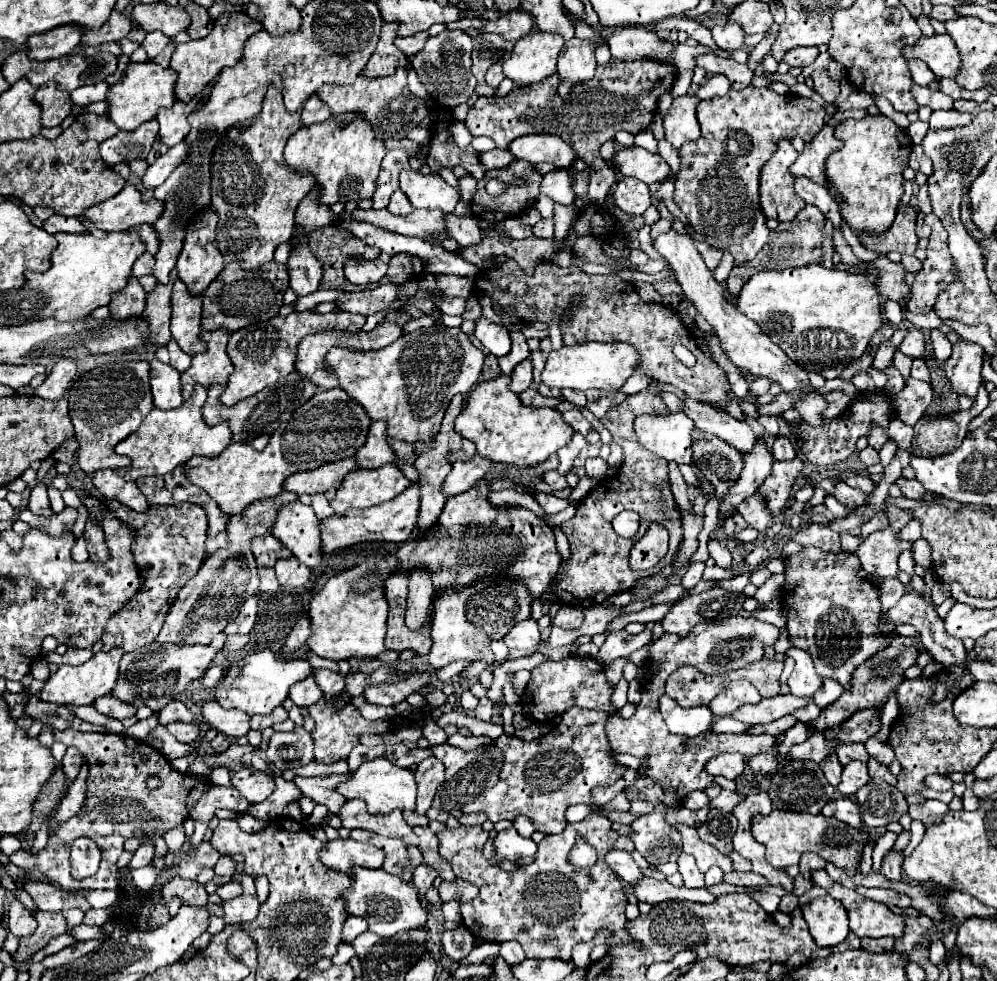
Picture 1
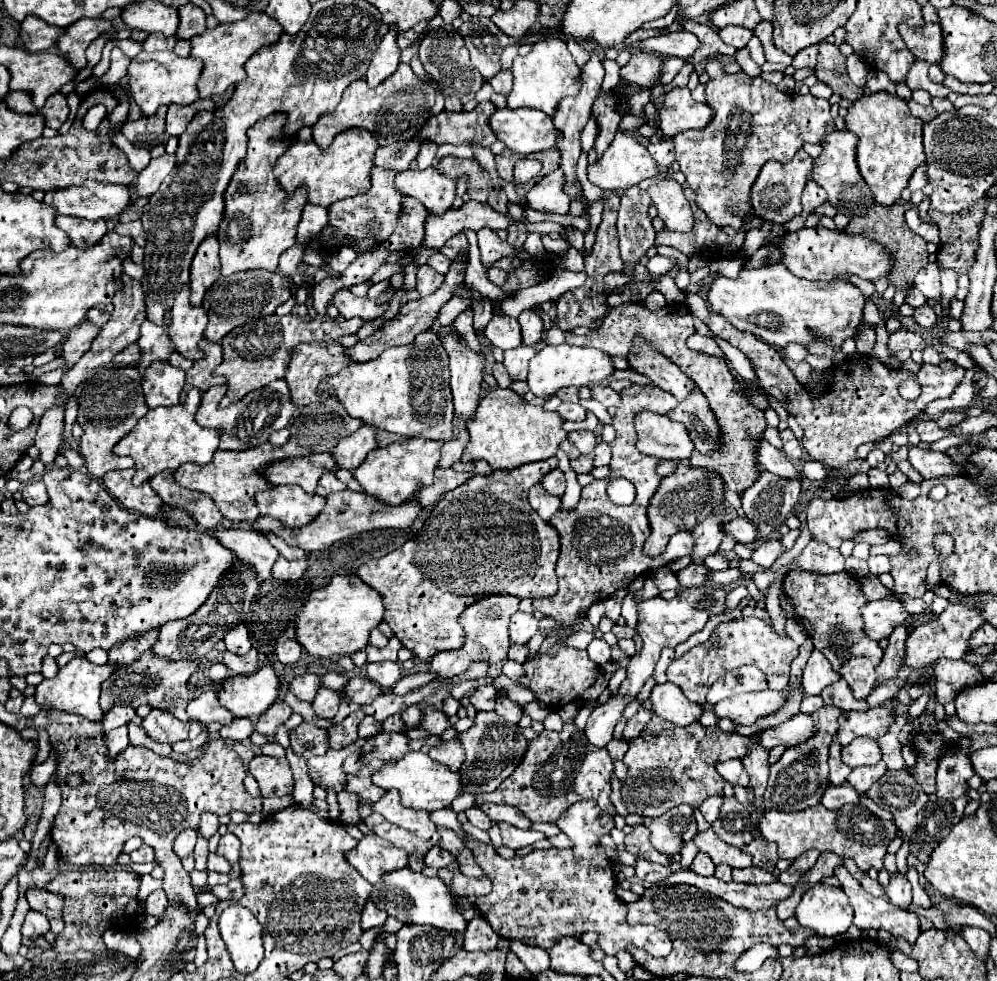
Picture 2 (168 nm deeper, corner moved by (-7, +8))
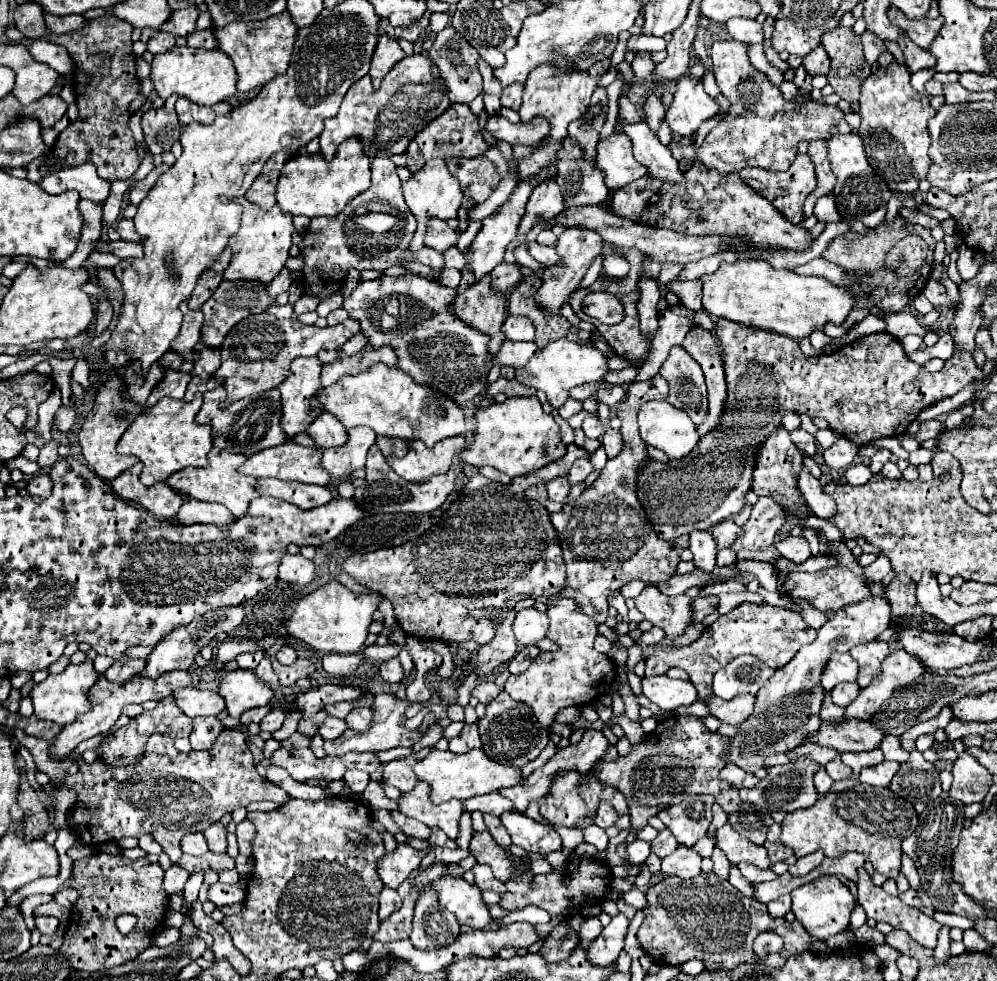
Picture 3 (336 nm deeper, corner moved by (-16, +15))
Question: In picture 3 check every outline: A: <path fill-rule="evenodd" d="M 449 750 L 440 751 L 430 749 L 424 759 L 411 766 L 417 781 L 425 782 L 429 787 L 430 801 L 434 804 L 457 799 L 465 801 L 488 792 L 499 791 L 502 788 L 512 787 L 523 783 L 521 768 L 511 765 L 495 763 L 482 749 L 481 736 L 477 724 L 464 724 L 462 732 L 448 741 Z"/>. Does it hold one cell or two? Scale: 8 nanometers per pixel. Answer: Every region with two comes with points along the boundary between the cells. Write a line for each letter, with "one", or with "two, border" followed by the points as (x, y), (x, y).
A: two, border (449, 748), (454, 753), (464, 753), (473, 748), (480, 749)

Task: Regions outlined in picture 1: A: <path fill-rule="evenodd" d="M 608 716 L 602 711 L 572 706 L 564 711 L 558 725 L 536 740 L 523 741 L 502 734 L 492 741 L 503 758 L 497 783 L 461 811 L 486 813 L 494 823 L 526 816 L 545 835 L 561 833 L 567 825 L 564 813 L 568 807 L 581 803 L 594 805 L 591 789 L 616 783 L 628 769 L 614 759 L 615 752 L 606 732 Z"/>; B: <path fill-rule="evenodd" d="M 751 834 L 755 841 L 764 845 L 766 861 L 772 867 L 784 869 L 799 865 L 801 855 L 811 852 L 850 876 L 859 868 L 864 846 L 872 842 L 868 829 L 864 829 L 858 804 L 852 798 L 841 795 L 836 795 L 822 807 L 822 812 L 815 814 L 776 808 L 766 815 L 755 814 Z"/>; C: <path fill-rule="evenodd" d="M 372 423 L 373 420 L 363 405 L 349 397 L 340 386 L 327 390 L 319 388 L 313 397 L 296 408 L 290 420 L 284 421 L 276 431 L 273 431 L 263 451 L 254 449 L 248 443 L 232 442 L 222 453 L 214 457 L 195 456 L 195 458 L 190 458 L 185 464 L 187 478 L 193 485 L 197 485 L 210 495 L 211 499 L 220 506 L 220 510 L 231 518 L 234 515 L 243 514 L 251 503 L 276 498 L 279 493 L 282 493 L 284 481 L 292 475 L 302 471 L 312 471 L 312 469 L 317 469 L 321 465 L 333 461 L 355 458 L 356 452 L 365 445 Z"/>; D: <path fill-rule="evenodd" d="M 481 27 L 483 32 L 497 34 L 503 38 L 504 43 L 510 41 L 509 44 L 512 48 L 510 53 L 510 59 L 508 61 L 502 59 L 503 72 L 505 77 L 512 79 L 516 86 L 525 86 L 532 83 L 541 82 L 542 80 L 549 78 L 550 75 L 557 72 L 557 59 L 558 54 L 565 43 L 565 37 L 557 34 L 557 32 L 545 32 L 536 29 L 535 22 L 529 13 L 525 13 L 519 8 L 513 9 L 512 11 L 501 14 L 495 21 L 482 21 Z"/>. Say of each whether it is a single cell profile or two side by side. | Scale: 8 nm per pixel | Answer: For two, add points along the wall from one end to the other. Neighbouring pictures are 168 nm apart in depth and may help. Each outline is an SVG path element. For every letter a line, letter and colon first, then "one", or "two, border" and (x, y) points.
A: one
B: two, border (820, 812), (824, 815), (834, 816), (856, 829), (863, 829)
C: one
D: two, border (535, 29), (527, 35), (521, 36), (511, 45)

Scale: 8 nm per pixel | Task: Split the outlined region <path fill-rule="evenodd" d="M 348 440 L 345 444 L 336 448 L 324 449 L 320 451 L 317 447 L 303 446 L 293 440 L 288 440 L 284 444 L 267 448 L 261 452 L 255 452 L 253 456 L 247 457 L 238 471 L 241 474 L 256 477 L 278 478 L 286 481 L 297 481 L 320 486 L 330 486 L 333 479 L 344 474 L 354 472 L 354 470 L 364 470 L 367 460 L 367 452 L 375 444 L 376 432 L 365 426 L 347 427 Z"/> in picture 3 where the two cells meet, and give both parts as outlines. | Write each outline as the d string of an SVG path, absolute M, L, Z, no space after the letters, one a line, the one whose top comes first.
M365 426L359 427L347 427L348 440L345 444L336 448L324 449L321 457L322 470L329 473L331 480L338 478L344 474L354 472L354 470L364 470L367 460L367 452L370 447L375 444L376 432L373 432L371 428Z
M288 440L284 444L267 448L267 450L261 452L255 452L253 456L247 457L246 462L238 468L238 471L241 474L256 477L257 479L271 477L286 481L330 486L332 480L329 473L322 470L321 457L322 451L317 447L303 446L293 442L293 440Z

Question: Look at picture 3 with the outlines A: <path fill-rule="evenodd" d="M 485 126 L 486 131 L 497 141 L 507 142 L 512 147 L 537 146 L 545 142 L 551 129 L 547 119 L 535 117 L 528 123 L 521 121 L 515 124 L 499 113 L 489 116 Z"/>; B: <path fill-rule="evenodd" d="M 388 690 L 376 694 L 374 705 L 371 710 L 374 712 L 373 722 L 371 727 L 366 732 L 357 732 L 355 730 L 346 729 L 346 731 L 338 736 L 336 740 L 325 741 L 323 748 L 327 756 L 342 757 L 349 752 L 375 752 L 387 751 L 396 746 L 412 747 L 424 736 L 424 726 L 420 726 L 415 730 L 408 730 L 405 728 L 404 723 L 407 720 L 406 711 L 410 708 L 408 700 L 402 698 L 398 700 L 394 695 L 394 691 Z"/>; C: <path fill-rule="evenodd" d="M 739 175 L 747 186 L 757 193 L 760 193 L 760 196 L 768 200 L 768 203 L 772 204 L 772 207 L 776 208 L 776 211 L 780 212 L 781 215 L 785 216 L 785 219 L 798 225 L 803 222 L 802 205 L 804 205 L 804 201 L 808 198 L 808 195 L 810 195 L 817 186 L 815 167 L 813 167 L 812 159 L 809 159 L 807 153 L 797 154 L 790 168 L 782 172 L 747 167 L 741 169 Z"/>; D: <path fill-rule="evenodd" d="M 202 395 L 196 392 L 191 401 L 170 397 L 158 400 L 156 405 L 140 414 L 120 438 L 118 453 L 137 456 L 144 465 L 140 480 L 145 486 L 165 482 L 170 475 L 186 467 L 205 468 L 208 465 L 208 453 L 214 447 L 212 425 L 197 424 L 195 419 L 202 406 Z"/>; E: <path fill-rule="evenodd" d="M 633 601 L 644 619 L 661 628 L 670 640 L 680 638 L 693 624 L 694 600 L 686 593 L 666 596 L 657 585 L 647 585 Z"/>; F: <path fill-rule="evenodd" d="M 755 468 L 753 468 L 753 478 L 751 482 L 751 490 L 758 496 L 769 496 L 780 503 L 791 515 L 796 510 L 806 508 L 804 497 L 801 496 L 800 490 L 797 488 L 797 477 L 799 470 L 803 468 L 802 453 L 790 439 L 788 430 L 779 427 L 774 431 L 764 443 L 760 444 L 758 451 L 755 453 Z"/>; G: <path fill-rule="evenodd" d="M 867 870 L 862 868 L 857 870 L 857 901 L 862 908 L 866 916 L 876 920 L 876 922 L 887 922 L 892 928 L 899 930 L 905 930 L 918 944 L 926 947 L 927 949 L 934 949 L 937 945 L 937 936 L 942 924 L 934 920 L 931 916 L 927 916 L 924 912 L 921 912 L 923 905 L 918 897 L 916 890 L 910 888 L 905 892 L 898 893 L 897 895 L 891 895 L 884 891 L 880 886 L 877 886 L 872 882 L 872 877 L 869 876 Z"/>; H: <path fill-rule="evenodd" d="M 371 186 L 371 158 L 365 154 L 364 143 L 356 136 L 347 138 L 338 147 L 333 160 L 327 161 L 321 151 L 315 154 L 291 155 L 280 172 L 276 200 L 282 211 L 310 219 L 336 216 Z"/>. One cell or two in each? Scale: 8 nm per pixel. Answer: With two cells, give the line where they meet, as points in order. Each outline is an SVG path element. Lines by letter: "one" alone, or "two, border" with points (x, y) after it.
A: one
B: one
C: one
D: one
E: one
F: one
G: two, border (897, 894), (905, 903), (920, 909)
H: one

